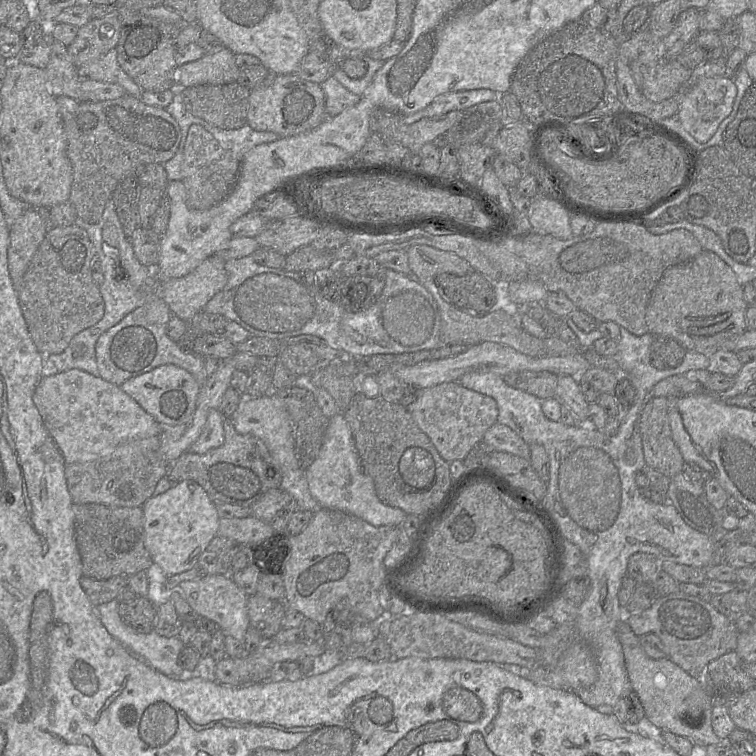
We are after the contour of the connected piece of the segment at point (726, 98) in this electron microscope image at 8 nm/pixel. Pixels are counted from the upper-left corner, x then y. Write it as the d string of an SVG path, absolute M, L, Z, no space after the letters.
M707 77L687 89L676 113L680 125L697 141L706 142L717 131L720 123L731 113L737 87L730 77Z

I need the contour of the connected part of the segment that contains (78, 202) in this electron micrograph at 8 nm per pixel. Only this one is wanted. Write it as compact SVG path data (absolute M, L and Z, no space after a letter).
M130 95L101 102L81 102L73 117L64 123L66 153L73 168L69 202L75 207L77 217L90 224L101 220L105 206L121 180L135 175L139 166L169 161L175 155L181 138L178 123L165 108L146 105L139 98Z

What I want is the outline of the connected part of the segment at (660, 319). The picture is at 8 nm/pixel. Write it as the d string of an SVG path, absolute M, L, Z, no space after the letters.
M702 250L693 259L667 268L652 291L647 308L646 324L653 335L668 336L686 351L710 355L729 337L746 329L748 303L743 285L733 269L712 251Z

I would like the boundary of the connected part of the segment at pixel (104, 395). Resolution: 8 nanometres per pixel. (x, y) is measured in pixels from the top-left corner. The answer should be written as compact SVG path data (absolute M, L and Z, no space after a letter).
M79 369L43 376L33 401L66 464L97 460L125 442L157 436L162 430L120 386Z

